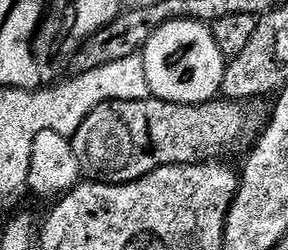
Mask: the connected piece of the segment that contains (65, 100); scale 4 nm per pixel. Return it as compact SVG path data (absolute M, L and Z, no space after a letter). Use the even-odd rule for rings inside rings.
M138 54L77 73L72 78L68 82L50 86L52 96L56 96L55 112L61 115L59 124L53 130L67 138L76 133L78 126L98 105L106 101L145 101L151 95L149 83L146 82L144 60Z

